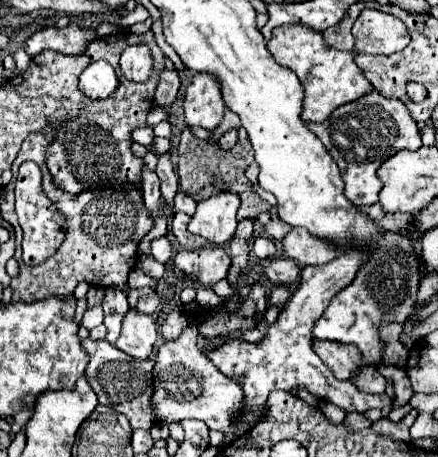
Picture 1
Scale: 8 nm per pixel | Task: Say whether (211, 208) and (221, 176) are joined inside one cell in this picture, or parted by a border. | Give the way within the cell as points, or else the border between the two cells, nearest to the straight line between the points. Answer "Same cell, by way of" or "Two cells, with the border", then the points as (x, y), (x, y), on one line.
Two cells, with the border (196, 203), (211, 198), (211, 196), (216, 196), (219, 192), (232, 192), (240, 198), (240, 212)

